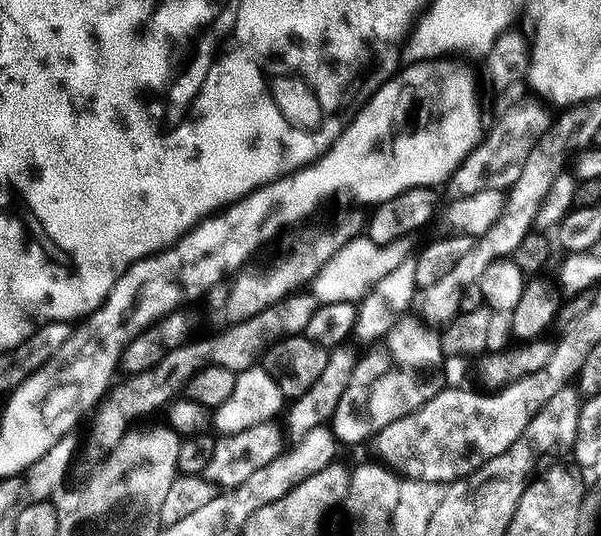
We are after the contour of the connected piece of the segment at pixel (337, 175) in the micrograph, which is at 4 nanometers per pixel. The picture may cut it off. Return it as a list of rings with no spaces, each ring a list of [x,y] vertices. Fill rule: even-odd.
[[[440,57],[434,61],[424,61],[422,63],[412,63],[404,66],[402,70],[391,76],[386,83],[382,83],[378,89],[375,90],[374,95],[359,108],[356,115],[350,116],[349,122],[344,126],[341,134],[331,142],[331,147],[324,155],[320,155],[313,163],[307,164],[305,167],[300,167],[294,175],[286,175],[277,181],[273,181],[269,185],[257,188],[253,193],[249,193],[244,199],[238,199],[236,203],[231,204],[230,207],[224,207],[222,211],[214,216],[214,226],[219,229],[223,227],[232,227],[235,230],[235,251],[243,257],[255,245],[261,244],[265,239],[271,238],[282,227],[287,226],[291,221],[297,217],[309,212],[325,195],[339,191],[341,189],[349,189],[352,191],[355,199],[359,203],[371,203],[370,205],[378,205],[384,203],[389,197],[395,197],[397,193],[401,193],[405,189],[413,187],[434,187],[438,188],[439,183],[446,184],[450,180],[451,175],[456,169],[465,161],[474,147],[479,144],[479,140],[485,134],[485,123],[483,127],[483,111],[479,108],[479,91],[475,88],[475,75],[463,63],[450,63],[452,60],[447,57]]]

